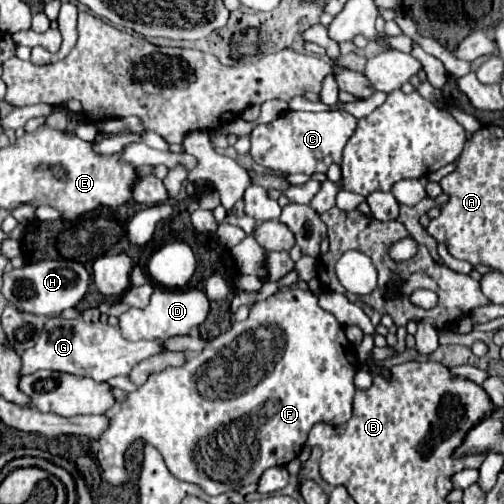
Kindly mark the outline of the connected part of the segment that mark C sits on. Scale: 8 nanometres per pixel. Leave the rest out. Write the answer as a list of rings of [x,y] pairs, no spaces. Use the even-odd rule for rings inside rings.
[[[288,111],[268,125],[256,125],[252,135],[250,155],[258,165],[276,173],[326,173],[330,163],[340,163],[344,145],[356,131],[356,117],[348,111]]]

